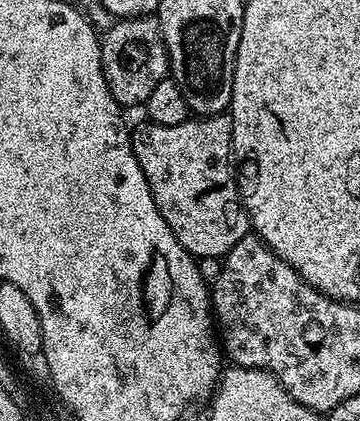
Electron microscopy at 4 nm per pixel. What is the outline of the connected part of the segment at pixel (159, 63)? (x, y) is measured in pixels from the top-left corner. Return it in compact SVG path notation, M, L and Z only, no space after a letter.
M157 17L119 18L100 38L102 44L102 71L104 80L119 106L141 107L152 96L152 88L168 76L170 61L162 35L162 25Z

